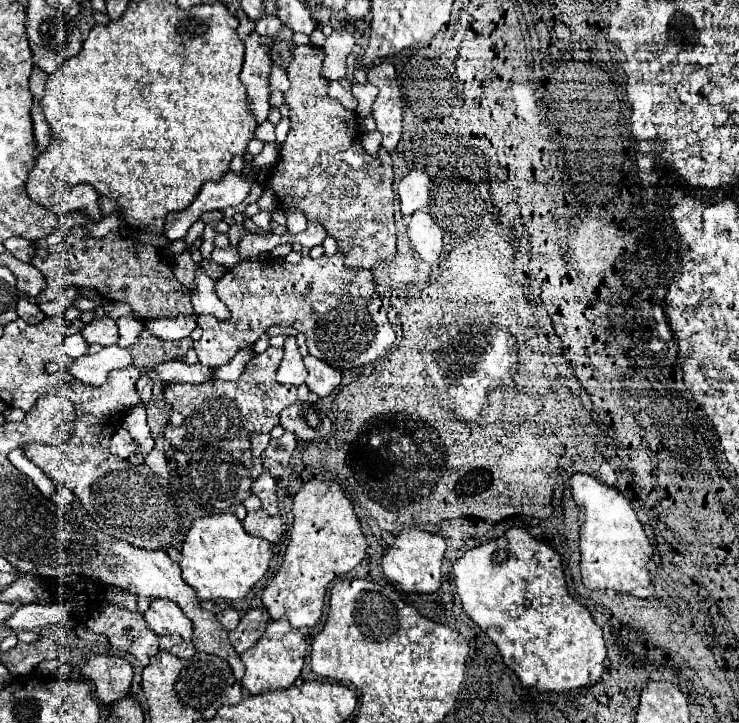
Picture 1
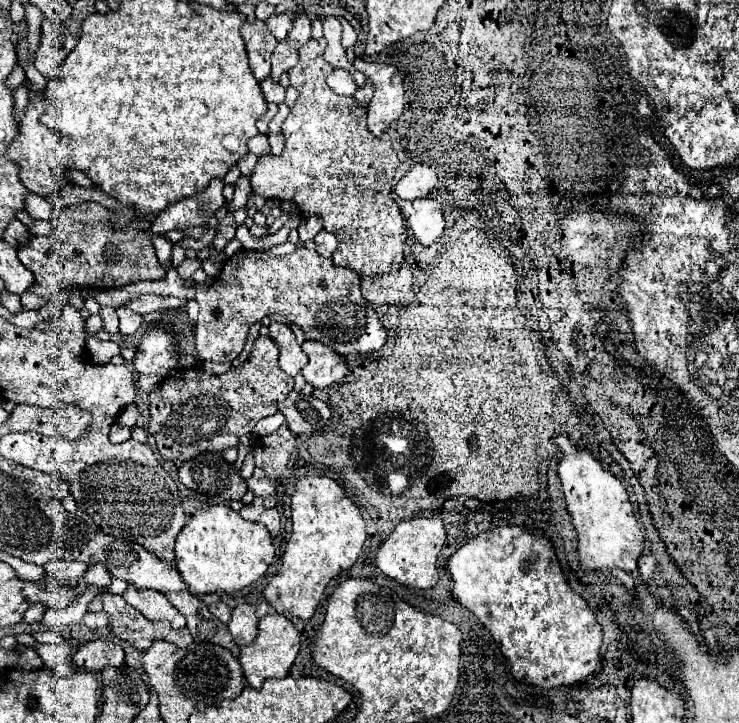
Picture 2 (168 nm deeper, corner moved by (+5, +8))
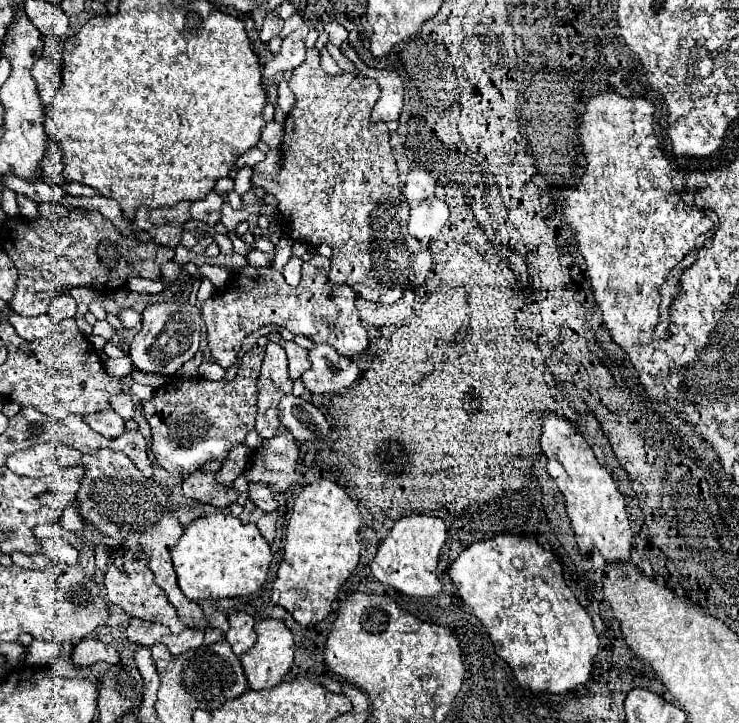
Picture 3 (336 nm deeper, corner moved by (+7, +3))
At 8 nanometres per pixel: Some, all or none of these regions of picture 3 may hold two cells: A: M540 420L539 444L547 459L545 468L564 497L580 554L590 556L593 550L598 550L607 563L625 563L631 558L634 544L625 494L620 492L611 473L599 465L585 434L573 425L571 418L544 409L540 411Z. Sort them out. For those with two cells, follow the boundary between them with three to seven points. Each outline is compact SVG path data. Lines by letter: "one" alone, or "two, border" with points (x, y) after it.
A: one

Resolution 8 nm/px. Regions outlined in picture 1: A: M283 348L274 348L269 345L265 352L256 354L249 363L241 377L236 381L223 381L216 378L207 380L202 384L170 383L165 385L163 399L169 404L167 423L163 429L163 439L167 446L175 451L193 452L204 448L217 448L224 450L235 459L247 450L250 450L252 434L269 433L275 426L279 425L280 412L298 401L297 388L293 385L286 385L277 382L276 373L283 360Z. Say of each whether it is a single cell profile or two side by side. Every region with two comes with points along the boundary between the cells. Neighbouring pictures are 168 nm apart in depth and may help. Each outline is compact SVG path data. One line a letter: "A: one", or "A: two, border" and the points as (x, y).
A: one

